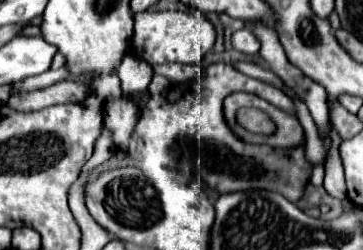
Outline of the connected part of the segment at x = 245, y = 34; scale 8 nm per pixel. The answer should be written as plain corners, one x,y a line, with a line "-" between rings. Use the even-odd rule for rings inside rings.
251,29
235,31
233,37
231,37
231,45
233,45
233,49
237,49
237,51
241,51
245,55
255,55
259,51
259,41
251,33

